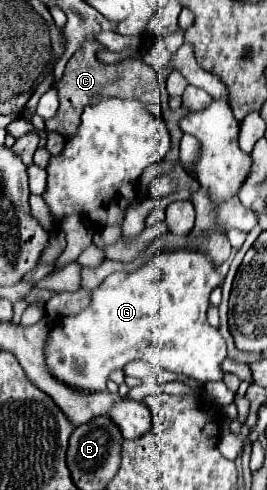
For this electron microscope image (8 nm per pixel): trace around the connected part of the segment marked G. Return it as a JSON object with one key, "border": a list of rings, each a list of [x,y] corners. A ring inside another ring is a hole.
{"border":[[[189,249],[163,251],[147,259],[147,263],[133,273],[109,275],[97,289],[91,291],[89,307],[77,315],[63,317],[49,329],[45,343],[45,367],[49,375],[77,391],[105,391],[111,371],[123,369],[127,363],[141,359],[151,365],[187,375],[201,385],[213,379],[223,379],[219,365],[227,357],[225,339],[207,321],[209,295],[221,285],[221,281],[223,279],[215,269],[213,259],[207,253]]]}

